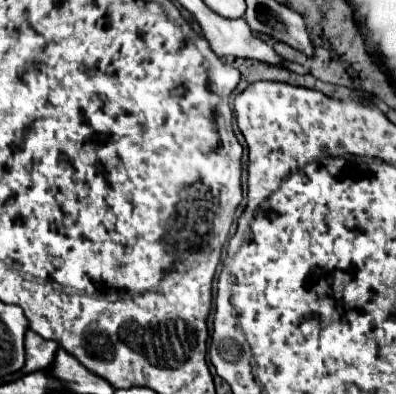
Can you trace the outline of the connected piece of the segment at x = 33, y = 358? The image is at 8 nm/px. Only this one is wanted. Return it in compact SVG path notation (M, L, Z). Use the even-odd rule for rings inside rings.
M27 329L25 333L25 367L23 373L33 371L45 371L53 363L53 355L59 349L55 341L45 341L41 335L37 335L33 329Z

